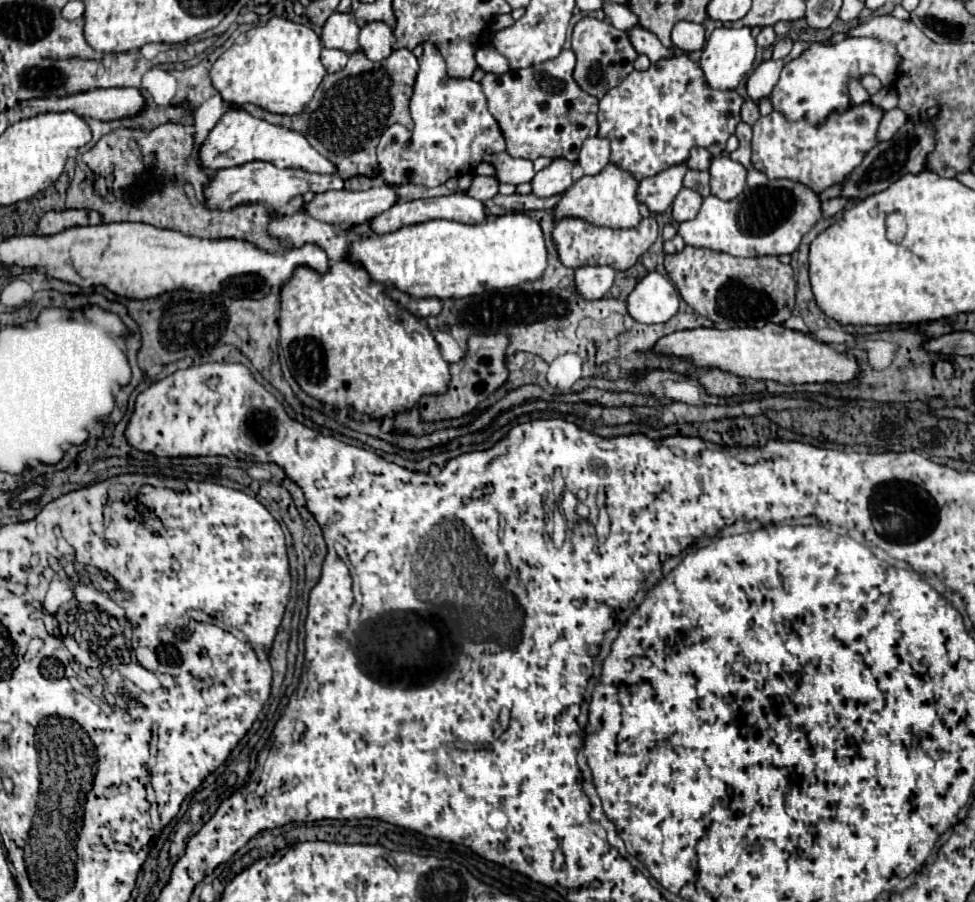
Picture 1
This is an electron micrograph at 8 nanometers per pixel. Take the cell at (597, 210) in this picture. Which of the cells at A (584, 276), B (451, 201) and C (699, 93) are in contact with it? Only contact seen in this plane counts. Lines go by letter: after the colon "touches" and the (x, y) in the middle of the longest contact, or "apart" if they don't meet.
A: apart
B: apart
C: touches (625, 171)

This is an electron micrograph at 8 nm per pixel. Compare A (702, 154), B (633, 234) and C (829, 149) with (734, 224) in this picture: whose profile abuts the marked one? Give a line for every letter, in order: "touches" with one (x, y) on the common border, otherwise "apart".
A: apart
B: apart
C: touches (784, 178)

